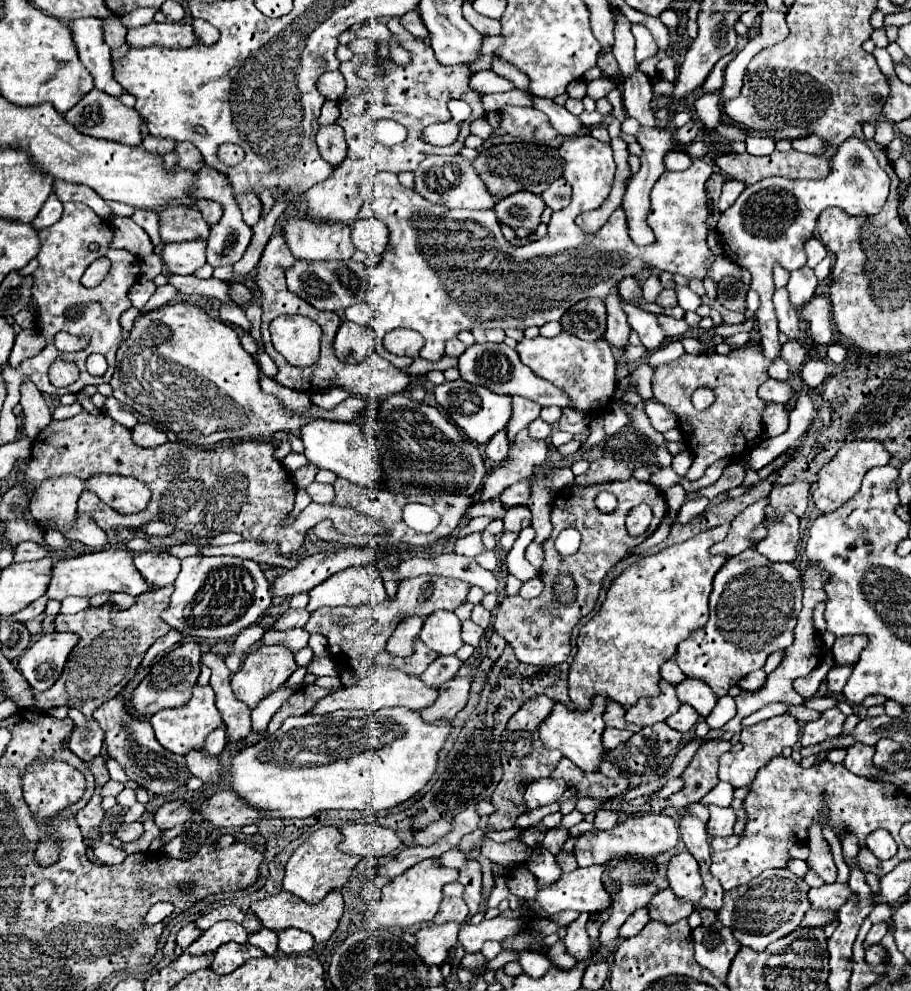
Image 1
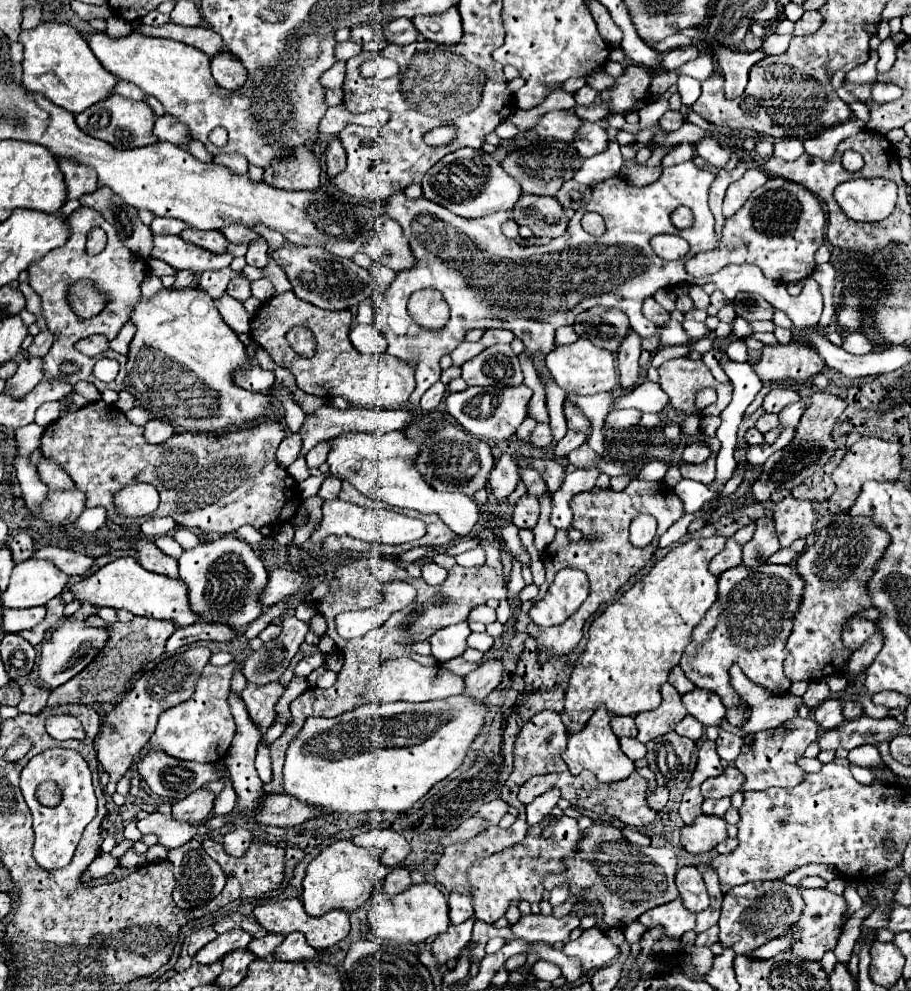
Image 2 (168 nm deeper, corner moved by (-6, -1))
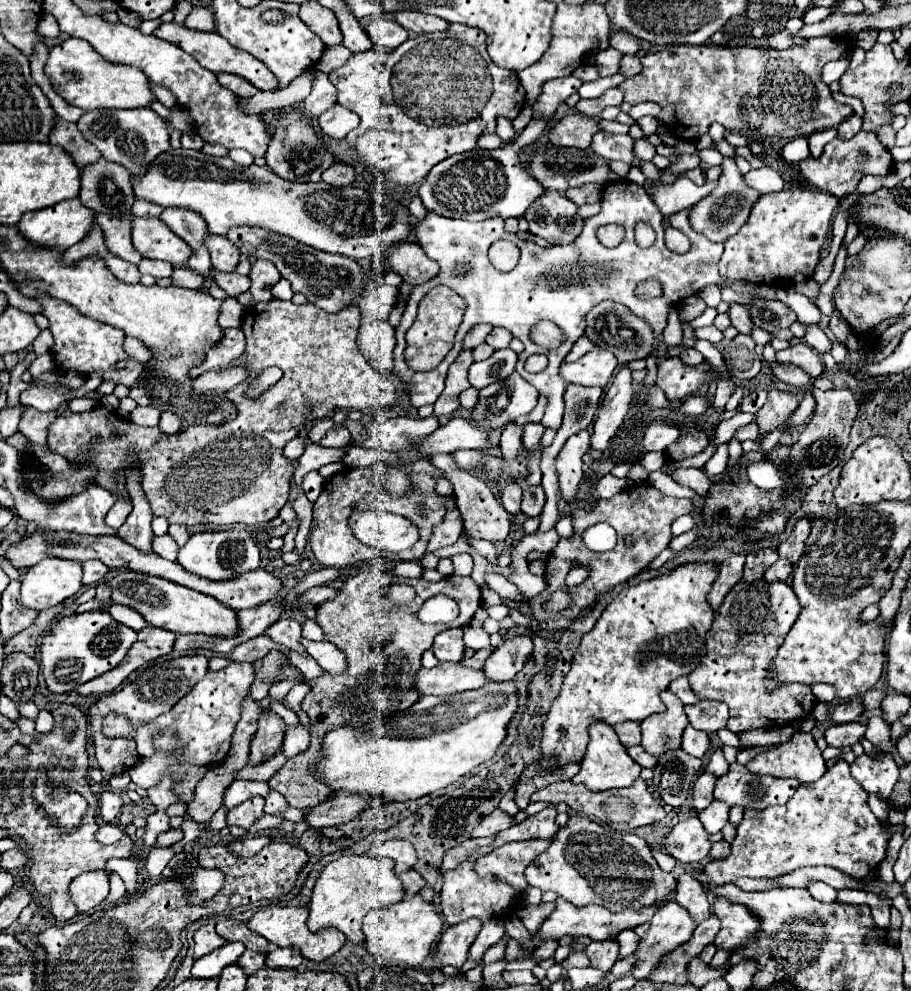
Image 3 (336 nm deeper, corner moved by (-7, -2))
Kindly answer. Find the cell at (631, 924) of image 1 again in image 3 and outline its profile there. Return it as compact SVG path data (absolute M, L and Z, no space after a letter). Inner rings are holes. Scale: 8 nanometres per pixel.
M623 930L623 934L617 936L617 942L619 942L619 946L621 946L619 958L625 958L625 956L629 956L629 954L633 954L633 952L637 950L639 938L637 938L637 934L635 934L633 930Z

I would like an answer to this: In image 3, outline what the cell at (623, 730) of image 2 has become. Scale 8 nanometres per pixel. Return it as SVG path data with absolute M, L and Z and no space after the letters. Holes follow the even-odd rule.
M621 722L619 726L613 726L613 730L617 732L621 744L625 748L629 746L637 746L641 742L641 728L639 722Z

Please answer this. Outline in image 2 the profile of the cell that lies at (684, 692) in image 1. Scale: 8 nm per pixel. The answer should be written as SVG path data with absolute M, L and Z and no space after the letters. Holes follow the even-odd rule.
M694 689L686 695L682 695L682 703L688 709L692 717L696 717L702 725L720 725L720 719L726 713L726 707L722 699L706 689Z

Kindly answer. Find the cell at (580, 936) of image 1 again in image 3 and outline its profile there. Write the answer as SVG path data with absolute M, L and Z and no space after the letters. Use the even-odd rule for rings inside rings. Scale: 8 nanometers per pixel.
M607 940L607 942L591 942L585 950L585 954L591 960L591 966L609 972L611 966L617 962L617 954L619 954L619 944L615 940Z

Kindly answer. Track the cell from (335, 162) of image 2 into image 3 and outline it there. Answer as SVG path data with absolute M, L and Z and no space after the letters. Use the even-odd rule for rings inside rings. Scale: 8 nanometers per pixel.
M333 164L323 172L321 180L331 186L349 186L355 180L355 170L349 164Z

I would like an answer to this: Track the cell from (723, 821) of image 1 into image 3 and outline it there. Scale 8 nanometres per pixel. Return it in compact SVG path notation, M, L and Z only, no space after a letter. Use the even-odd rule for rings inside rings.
M691 816L671 828L661 844L661 850L679 862L703 862L711 850L711 842L699 818Z

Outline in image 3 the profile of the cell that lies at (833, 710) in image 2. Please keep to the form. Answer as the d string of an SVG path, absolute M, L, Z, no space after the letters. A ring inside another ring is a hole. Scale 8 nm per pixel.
M853 698L849 702L841 702L833 708L831 712L831 720L837 722L837 724L843 724L843 722L855 722L861 714L865 712L865 706L861 702L861 698Z

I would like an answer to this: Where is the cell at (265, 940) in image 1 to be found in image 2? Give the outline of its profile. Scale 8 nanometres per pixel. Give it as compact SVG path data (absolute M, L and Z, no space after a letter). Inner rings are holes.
M268 933L266 937L262 939L252 939L250 945L248 945L248 951L254 951L256 957L264 959L264 957L272 957L274 955L274 949L284 941L282 935L276 935L276 933Z

